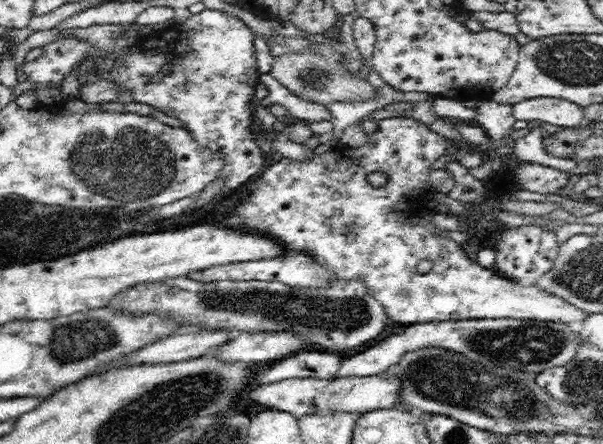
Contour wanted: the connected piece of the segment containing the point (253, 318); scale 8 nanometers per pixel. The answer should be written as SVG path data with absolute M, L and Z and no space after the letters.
M187 276L140 282L119 291L110 305L117 310L162 310L182 314L196 327L220 327L251 334L264 331L291 331L309 339L309 344L325 345L333 351L353 349L370 341L386 326L383 305L367 288L365 278L338 279L331 288L301 289L276 280L191 281Z

